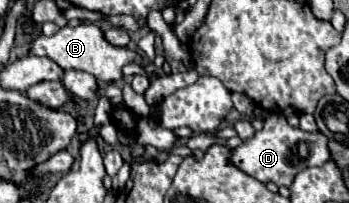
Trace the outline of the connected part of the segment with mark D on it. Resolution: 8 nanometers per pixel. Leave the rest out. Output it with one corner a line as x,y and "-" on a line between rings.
271,113
263,129
257,131
251,139
245,139
239,147
231,151
229,161
243,173
255,177
261,183
275,183
275,185
285,185
289,187
293,183
293,177
301,173
305,167
315,167
323,165
329,161
329,149
327,149
327,137
323,133
305,133
299,127
291,127
285,121
285,115
281,113

